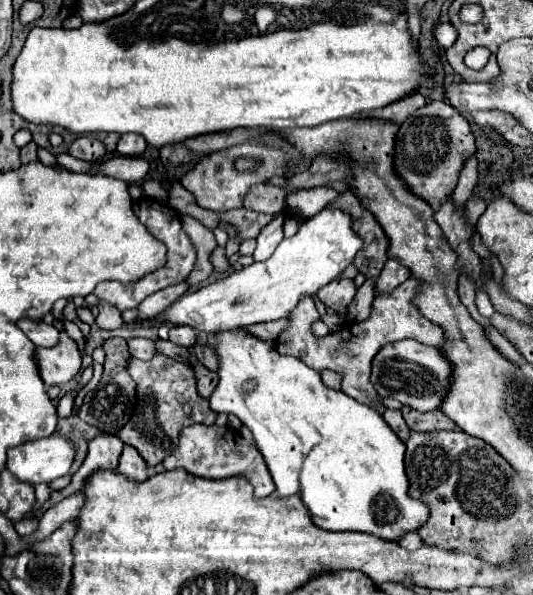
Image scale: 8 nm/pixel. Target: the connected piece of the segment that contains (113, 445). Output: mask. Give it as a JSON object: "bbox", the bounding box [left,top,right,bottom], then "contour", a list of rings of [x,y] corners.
{"bbox":[49,433,123,505],"contour":[[[101,433],[101,435],[93,437],[89,441],[87,457],[85,457],[83,465],[79,467],[79,471],[71,477],[71,483],[65,489],[61,489],[61,491],[53,491],[51,493],[51,497],[49,497],[51,505],[63,501],[65,497],[69,497],[73,493],[79,493],[83,489],[85,477],[91,475],[91,471],[97,471],[97,469],[115,471],[117,463],[119,463],[119,457],[121,457],[121,451],[123,451],[123,441],[117,435]]]}

